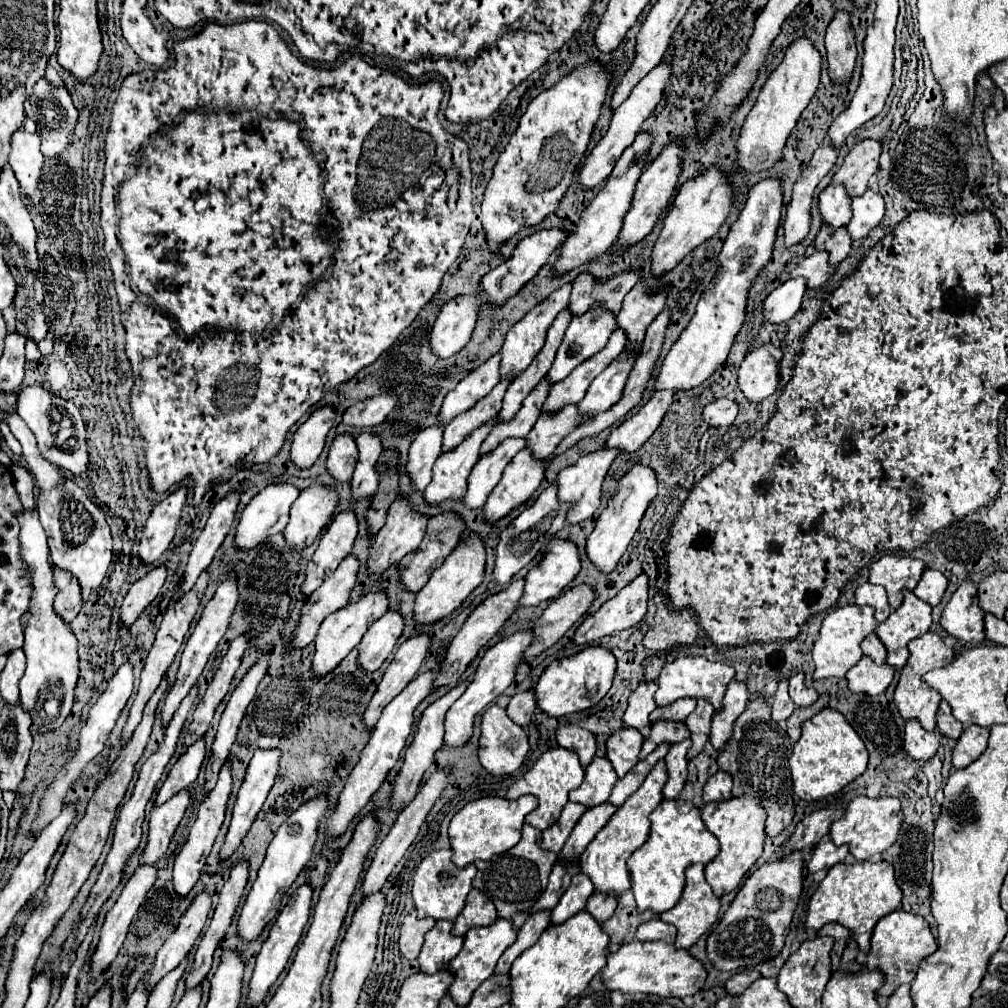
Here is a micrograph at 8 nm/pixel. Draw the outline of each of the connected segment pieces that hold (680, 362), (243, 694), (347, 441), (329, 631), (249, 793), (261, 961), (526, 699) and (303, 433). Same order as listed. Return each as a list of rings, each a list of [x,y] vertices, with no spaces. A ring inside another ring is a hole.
[[[766,177],[750,189],[740,217],[732,223],[730,233],[724,239],[724,247],[718,255],[718,273],[704,289],[688,327],[682,331],[682,335],[666,355],[656,379],[656,389],[686,391],[698,387],[716,371],[718,365],[726,361],[730,347],[746,319],[748,293],[758,279],[758,273],[772,257],[772,247],[782,217],[782,185],[782,177]]]
[[[270,651],[260,655],[258,663],[254,663],[250,667],[250,671],[244,675],[240,685],[234,689],[234,693],[232,693],[228,705],[226,705],[226,711],[224,711],[224,715],[220,719],[216,739],[212,743],[212,757],[210,757],[210,765],[208,765],[210,769],[208,769],[208,777],[206,777],[206,791],[210,791],[218,781],[218,771],[220,771],[222,763],[226,761],[226,757],[230,755],[230,747],[236,741],[236,733],[238,733],[240,723],[242,723],[242,719],[246,715],[246,709],[252,703],[252,699],[256,697],[258,683],[262,681],[262,677],[268,671],[270,655],[272,655]]]
[[[342,433],[330,447],[328,471],[338,481],[350,481],[352,469],[356,469],[356,439],[350,433]]]
[[[376,591],[376,593],[366,593],[362,595],[356,603],[346,605],[344,609],[332,613],[322,625],[320,625],[320,633],[314,639],[316,645],[316,655],[314,655],[314,673],[318,677],[330,673],[354,647],[360,645],[364,633],[368,631],[368,627],[380,619],[384,613],[388,611],[388,595],[384,591]]]
[[[256,749],[250,765],[248,765],[248,771],[246,771],[246,779],[238,791],[238,799],[236,799],[236,805],[234,805],[234,815],[232,815],[232,823],[230,823],[230,829],[228,829],[228,835],[226,835],[226,843],[220,851],[220,857],[226,859],[230,857],[236,847],[240,845],[240,841],[244,839],[244,835],[248,833],[248,829],[252,827],[258,811],[262,809],[272,785],[274,785],[274,779],[278,775],[278,767],[280,767],[280,759],[282,759],[282,753],[280,749]]]
[[[304,883],[302,887],[298,887],[294,891],[294,895],[290,897],[290,901],[286,903],[286,907],[280,911],[280,915],[276,917],[272,929],[270,929],[270,935],[268,939],[264,941],[262,945],[262,951],[258,953],[258,959],[256,959],[256,969],[254,969],[254,975],[250,979],[250,989],[248,989],[248,1005],[258,1005],[264,1001],[270,985],[278,979],[278,975],[284,971],[286,963],[288,963],[288,957],[292,955],[294,947],[298,945],[300,937],[302,937],[302,931],[310,919],[310,911],[312,911],[312,885],[310,883]]]
[[[530,689],[530,691],[522,691],[522,693],[516,693],[514,697],[512,697],[512,701],[508,703],[508,707],[506,707],[506,711],[508,711],[508,715],[512,715],[512,719],[516,719],[516,723],[520,725],[520,727],[528,727],[528,723],[530,723],[530,719],[532,719],[532,713],[536,711],[536,695],[534,695],[534,691]]]
[[[314,409],[308,421],[298,427],[292,439],[292,461],[298,467],[310,467],[320,457],[334,421],[332,409]]]

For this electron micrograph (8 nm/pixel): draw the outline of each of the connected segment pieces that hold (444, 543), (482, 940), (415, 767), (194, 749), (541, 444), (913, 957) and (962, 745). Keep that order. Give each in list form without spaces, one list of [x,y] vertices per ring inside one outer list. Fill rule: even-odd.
[[[452,511],[430,517],[426,537],[422,539],[416,553],[400,561],[400,579],[406,589],[420,591],[434,569],[438,569],[452,547],[458,545],[464,531],[464,519]]]
[[[528,913],[514,915],[512,921],[498,917],[492,925],[488,925],[488,927],[474,927],[474,929],[470,929],[470,931],[466,933],[466,937],[464,937],[464,947],[462,947],[462,951],[456,955],[456,959],[452,959],[452,965],[450,965],[450,971],[456,975],[456,979],[454,979],[454,983],[450,985],[450,991],[448,991],[448,993],[452,995],[452,999],[454,999],[460,1007],[466,1007],[468,1001],[470,1001],[470,997],[472,997],[472,993],[480,987],[480,983],[484,983],[484,981],[494,973],[498,959],[500,959],[502,953],[516,941],[516,937],[518,937],[518,931],[516,931],[516,929],[522,927],[522,923],[526,921],[526,917],[528,917]]]
[[[468,677],[468,679],[462,681],[460,685],[452,687],[444,697],[436,699],[436,701],[422,713],[422,719],[420,719],[420,723],[418,723],[418,731],[416,731],[416,735],[414,735],[414,741],[412,741],[412,745],[406,749],[404,765],[402,765],[402,769],[398,771],[398,777],[396,777],[396,785],[394,785],[394,793],[392,793],[392,801],[390,801],[392,809],[398,809],[398,811],[400,811],[400,809],[404,809],[404,807],[414,799],[414,795],[416,795],[416,791],[418,791],[418,787],[420,787],[420,781],[422,781],[424,771],[432,765],[434,753],[444,745],[444,717],[446,717],[446,709],[450,709],[452,703],[460,699],[460,695],[464,693],[466,685],[470,685],[470,681],[472,681],[472,679]]]
[[[200,737],[194,745],[190,745],[186,749],[186,753],[170,769],[164,785],[160,787],[160,791],[156,795],[156,805],[168,801],[180,789],[186,789],[192,781],[196,781],[204,757],[206,757],[206,741],[204,741],[204,737]]]
[[[564,405],[560,413],[542,413],[534,429],[526,437],[528,447],[532,449],[536,459],[546,459],[554,453],[564,435],[572,433],[576,425],[582,425],[590,419],[592,417],[580,417],[580,413],[576,413],[576,405]]]
[[[896,909],[890,915],[886,915],[884,919],[880,919],[874,929],[874,935],[872,935],[872,949],[866,957],[866,965],[870,969],[882,969],[886,975],[886,983],[878,993],[890,997],[898,989],[898,985],[912,983],[920,961],[924,957],[930,957],[930,953],[934,953],[934,951],[936,951],[936,939],[924,917]]]
[[[966,725],[966,729],[962,731],[954,751],[952,751],[952,765],[956,769],[964,769],[968,767],[972,761],[976,761],[988,745],[988,729],[980,727],[980,725]]]

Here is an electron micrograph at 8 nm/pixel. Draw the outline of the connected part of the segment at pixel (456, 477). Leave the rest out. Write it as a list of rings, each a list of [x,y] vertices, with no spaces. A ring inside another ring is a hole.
[[[498,417],[474,429],[456,449],[442,453],[434,463],[432,483],[426,487],[424,497],[428,503],[442,503],[446,499],[460,499],[466,495],[468,473],[480,459],[480,445],[492,427],[498,423]]]

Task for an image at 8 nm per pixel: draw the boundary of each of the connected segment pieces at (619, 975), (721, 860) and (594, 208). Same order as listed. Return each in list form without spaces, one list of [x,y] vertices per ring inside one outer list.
[[[632,941],[622,945],[616,953],[608,955],[608,963],[602,969],[600,981],[608,989],[618,989],[622,993],[652,993],[660,997],[686,997],[702,991],[708,971],[704,963],[690,955],[686,949],[676,949],[672,943],[664,941]]]
[[[724,771],[714,773],[704,785],[704,801],[710,803],[702,807],[702,821],[706,829],[720,841],[720,853],[706,865],[704,873],[714,893],[722,897],[732,889],[736,889],[744,879],[744,875],[750,871],[750,867],[754,867],[754,863],[760,859],[766,839],[764,833],[766,809],[760,805],[760,801],[756,801],[756,797],[732,797],[732,777],[728,777],[728,773]]]
[[[638,133],[636,141],[622,153],[616,169],[612,171],[612,175],[606,181],[606,187],[586,207],[576,231],[572,231],[568,235],[568,239],[564,241],[560,259],[554,263],[554,271],[558,275],[566,273],[566,271],[572,271],[572,269],[580,267],[582,263],[600,257],[616,241],[616,237],[620,233],[620,225],[624,221],[624,213],[628,213],[628,205],[632,205],[636,181],[640,179],[640,173],[646,167],[644,165],[644,153],[648,153],[648,145],[652,145],[652,137],[648,137],[648,133]]]

